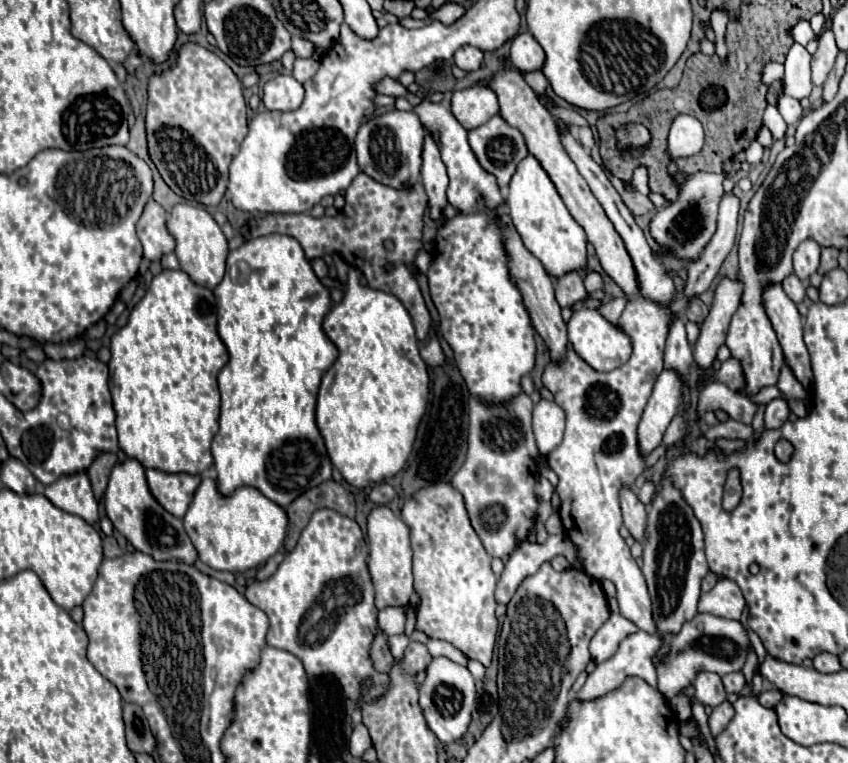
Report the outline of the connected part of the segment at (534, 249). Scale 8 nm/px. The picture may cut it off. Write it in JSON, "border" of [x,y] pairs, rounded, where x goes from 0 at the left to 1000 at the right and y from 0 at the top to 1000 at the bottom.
{"border":[[[621,203],[612,211],[607,229],[600,237],[600,253],[598,253],[598,269],[603,290],[617,316],[617,321],[640,345],[647,360],[662,363],[669,355],[685,355],[692,347],[692,313],[690,303],[680,290],[673,284],[671,274],[666,271],[662,256],[657,253],[652,237],[638,219],[638,214]]]}

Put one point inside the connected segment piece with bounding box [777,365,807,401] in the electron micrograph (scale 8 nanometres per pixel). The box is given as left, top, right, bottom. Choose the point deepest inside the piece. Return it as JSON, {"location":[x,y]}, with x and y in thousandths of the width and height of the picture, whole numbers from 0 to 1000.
{"location":[929,505]}

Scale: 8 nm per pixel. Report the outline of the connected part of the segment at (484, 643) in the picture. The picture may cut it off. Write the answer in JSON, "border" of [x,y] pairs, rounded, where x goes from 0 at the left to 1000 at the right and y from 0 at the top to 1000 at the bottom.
{"border":[[[532,633],[506,636],[478,654],[473,680],[485,693],[489,775],[494,777],[489,824],[520,837],[577,874],[588,819],[584,811],[584,764],[579,727],[555,691],[548,657]]]}

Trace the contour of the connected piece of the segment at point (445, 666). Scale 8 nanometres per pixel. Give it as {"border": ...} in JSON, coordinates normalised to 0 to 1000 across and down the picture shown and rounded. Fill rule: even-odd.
{"border":[[[513,861],[504,874],[504,887],[494,900],[494,911],[504,950],[520,974],[532,974],[548,963],[560,929],[560,890],[551,874],[544,874],[527,861]]]}

